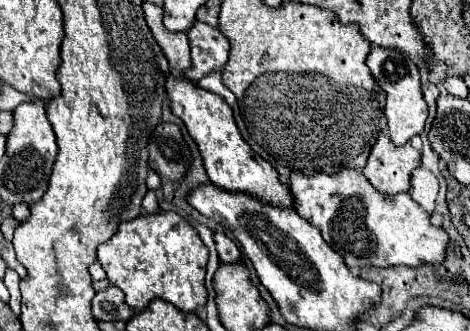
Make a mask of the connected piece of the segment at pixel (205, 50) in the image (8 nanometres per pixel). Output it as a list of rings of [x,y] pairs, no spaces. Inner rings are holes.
[[[198,20],[188,30],[188,38],[190,38],[190,46],[192,46],[192,68],[186,70],[182,76],[186,80],[198,84],[198,80],[202,76],[214,72],[216,68],[218,70],[224,68],[224,64],[228,60],[230,42],[218,28],[212,28]]]

